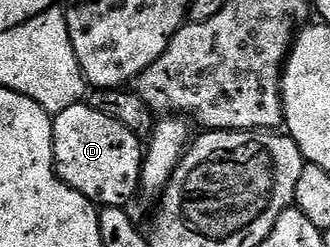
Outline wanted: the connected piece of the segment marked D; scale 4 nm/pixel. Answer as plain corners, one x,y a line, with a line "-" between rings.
81,102
72,105
62,113
53,117
54,121
54,171
62,183
72,190
84,194
95,206
108,208
126,208
129,200
139,195
142,182
142,161
144,144
132,130
120,126
120,122
112,122
108,114
100,114
100,110
91,108
89,103

